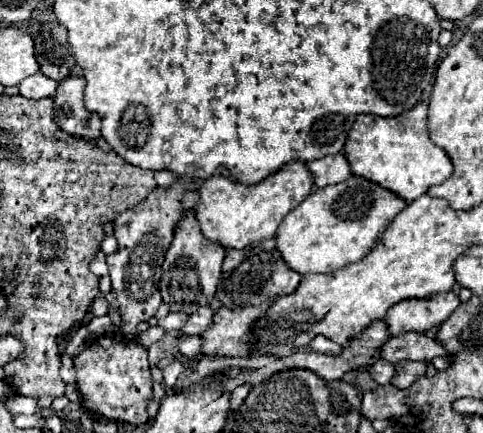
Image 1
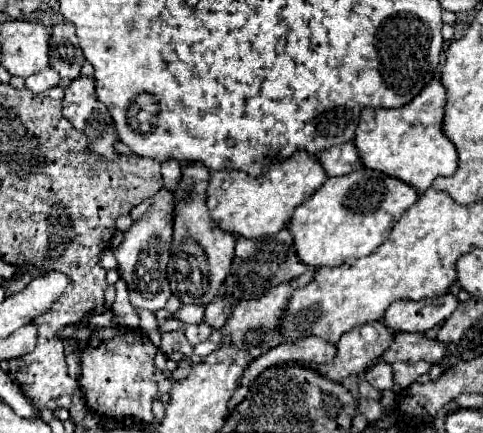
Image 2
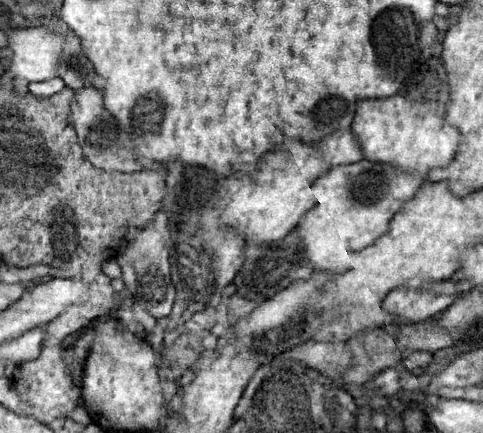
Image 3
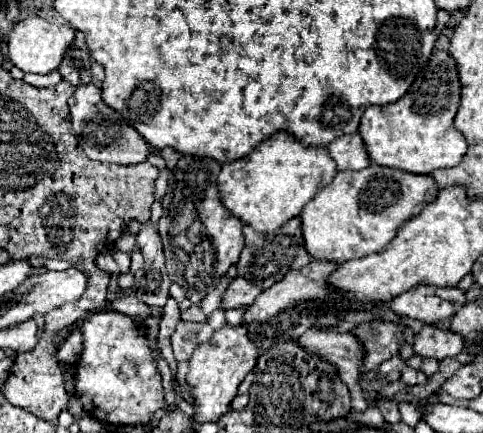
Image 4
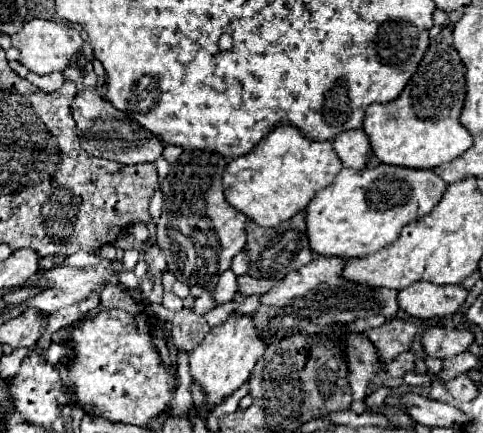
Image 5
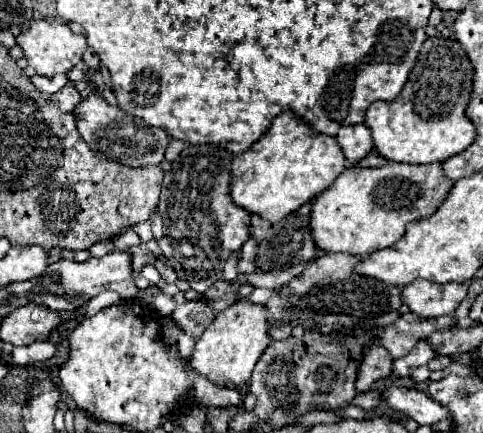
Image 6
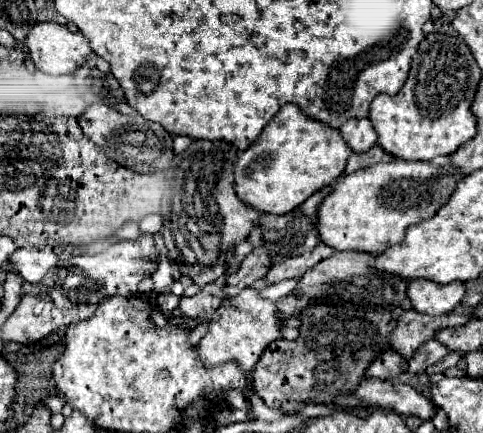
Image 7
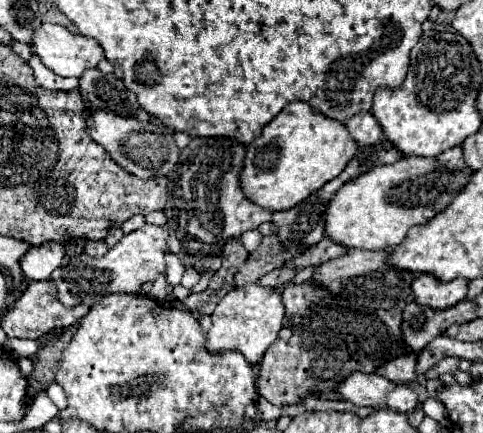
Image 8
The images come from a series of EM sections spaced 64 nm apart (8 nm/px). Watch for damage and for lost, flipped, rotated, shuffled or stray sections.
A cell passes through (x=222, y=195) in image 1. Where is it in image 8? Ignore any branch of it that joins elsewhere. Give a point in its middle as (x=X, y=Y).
(x=300, y=151)

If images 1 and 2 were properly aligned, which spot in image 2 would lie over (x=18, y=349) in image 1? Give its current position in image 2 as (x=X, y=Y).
(x=24, y=344)

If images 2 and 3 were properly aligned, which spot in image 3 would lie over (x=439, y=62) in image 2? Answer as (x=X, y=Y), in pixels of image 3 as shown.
(x=435, y=54)

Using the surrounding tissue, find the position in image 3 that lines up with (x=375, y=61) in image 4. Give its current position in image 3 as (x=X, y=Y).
(x=371, y=53)

